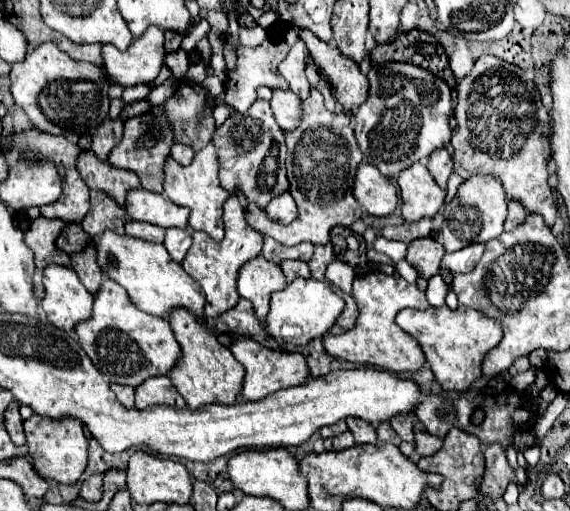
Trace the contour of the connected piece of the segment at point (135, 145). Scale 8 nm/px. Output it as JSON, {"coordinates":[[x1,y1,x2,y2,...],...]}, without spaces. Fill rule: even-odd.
{"coordinates":[[145,113,145,115,131,117,131,119,125,121,123,139,109,153,107,163,115,165,117,169,127,169,127,171,137,173,143,189,147,189,151,193,161,193,163,191,163,165,165,165,165,159,169,155,171,145,173,145,173,135,169,133,167,117]]}

